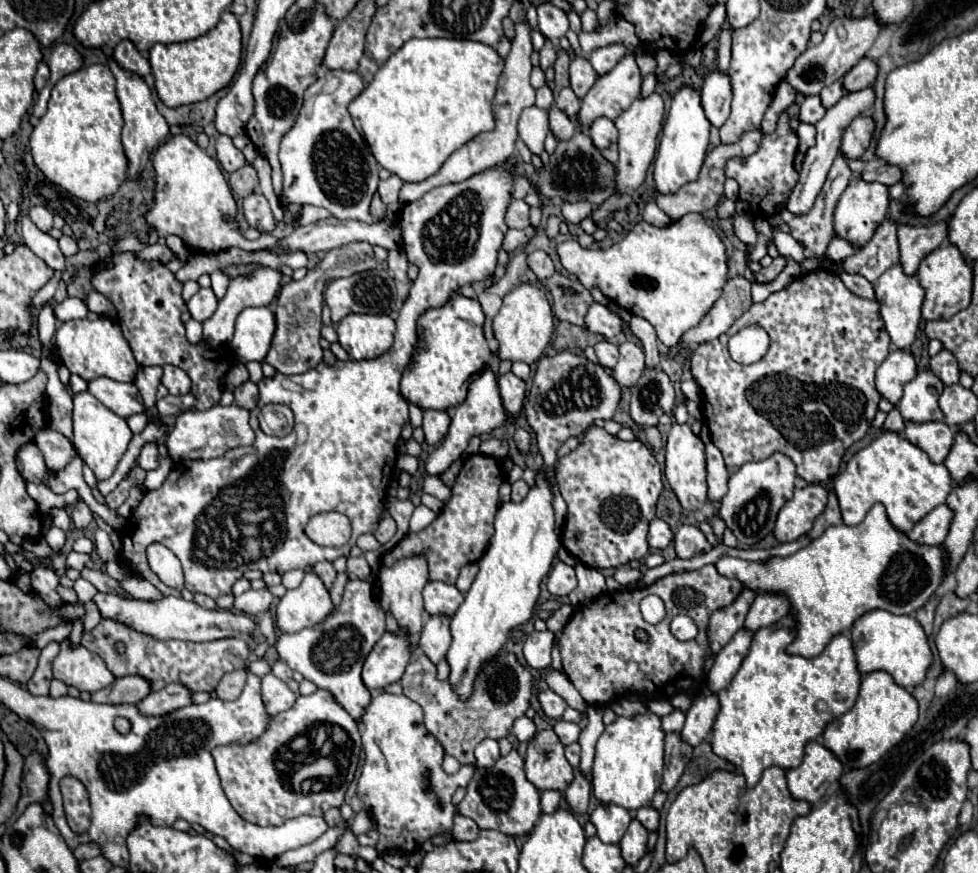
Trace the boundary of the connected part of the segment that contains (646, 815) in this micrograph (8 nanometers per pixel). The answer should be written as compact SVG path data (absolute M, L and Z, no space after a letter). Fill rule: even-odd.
M648 805L648 807L640 807L640 809L636 811L636 819L638 819L648 831L654 831L654 829L658 827L660 813L658 813L658 809L654 809L652 805Z

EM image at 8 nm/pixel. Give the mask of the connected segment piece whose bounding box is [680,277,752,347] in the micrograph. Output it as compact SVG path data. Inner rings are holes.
M746 277L728 279L720 299L714 303L714 307L704 315L704 319L696 327L684 333L680 345L682 347L698 345L724 335L730 329L730 325L750 309L752 305L750 287L752 283Z

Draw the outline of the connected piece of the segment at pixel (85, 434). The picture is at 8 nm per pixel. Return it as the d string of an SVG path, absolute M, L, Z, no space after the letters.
M88 391L80 393L80 395L74 395L72 399L74 399L72 419L74 419L74 445L76 445L76 451L82 457L82 461L94 471L96 481L104 481L116 471L122 455L126 453L126 449L132 441L132 431L126 425L126 419L112 413L106 405L102 405Z

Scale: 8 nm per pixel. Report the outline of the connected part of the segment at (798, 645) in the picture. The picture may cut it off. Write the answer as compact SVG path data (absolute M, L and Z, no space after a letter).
M876 503L860 525L832 525L816 541L790 557L752 563L722 555L714 567L720 575L738 579L754 591L784 593L798 619L796 641L788 645L788 653L816 657L834 635L846 633L868 611L884 609L894 615L912 615L918 611L942 585L948 561L944 545L910 541L906 533L890 523L884 505Z

